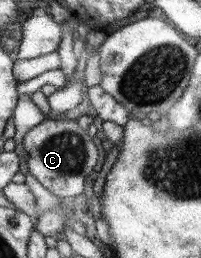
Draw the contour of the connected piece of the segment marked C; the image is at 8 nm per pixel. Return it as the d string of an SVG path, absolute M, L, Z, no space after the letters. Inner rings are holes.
M63 116L58 119L44 119L23 135L22 146L27 152L26 165L30 173L44 189L62 200L79 201L85 176L97 163L97 147L87 130L79 128L75 120Z

